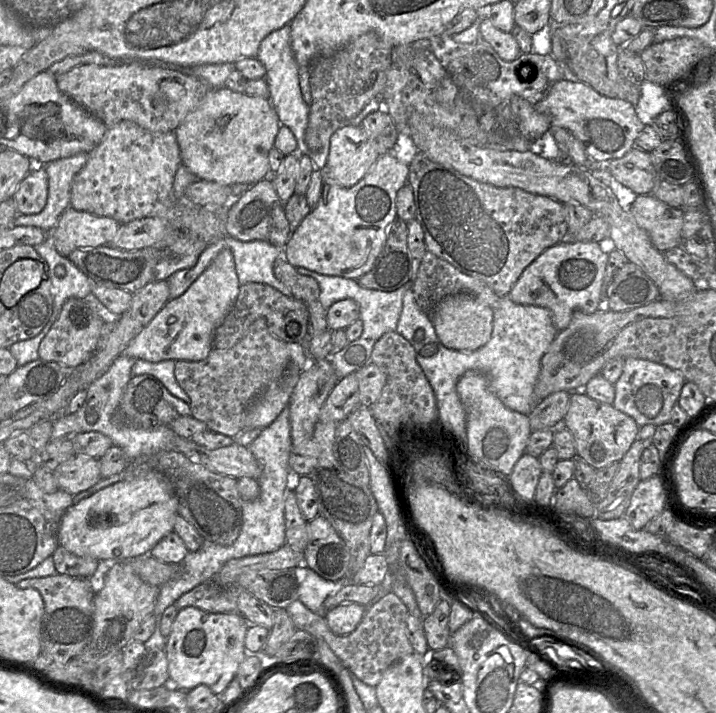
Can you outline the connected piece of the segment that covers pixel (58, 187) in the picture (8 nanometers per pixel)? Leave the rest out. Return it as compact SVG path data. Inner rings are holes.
M78 153L45 164L44 168L48 177L48 197L45 207L38 214L18 214L14 220L14 225L34 226L51 234L63 212L70 207L71 185L73 179L86 164L88 156L89 153Z

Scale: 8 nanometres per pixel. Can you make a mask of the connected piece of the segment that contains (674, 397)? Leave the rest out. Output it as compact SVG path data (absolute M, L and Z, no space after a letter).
M625 358L623 372L614 384L615 398L612 405L632 417L640 427L668 423L685 382L686 378L679 370L650 360Z

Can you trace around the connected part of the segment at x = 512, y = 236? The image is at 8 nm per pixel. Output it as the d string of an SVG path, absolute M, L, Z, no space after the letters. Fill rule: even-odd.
M422 152L415 155L408 168L407 184L414 194L415 219L422 227L426 249L464 274L480 279L499 297L507 296L525 268L568 233L564 204L555 199L476 181L431 161Z

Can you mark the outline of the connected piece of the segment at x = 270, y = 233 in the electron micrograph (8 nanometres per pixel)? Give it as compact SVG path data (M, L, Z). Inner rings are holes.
M265 178L234 198L228 205L226 234L240 241L262 240L284 249L292 233L271 178Z

